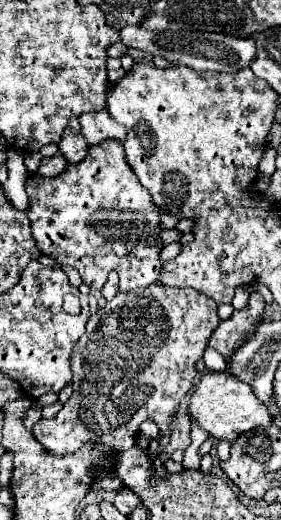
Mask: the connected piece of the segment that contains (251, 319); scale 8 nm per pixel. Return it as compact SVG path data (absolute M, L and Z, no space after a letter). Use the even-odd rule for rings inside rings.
M257 289L249 291L249 309L247 311L235 311L231 319L221 321L219 327L213 331L209 347L217 349L225 359L241 347L245 335L251 335L257 327L257 317L265 313L265 301L259 297Z

